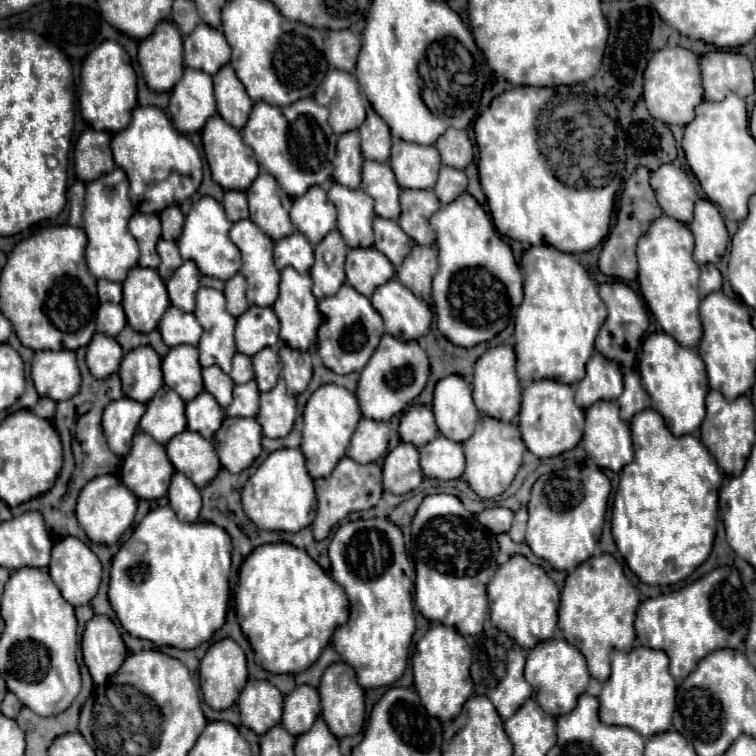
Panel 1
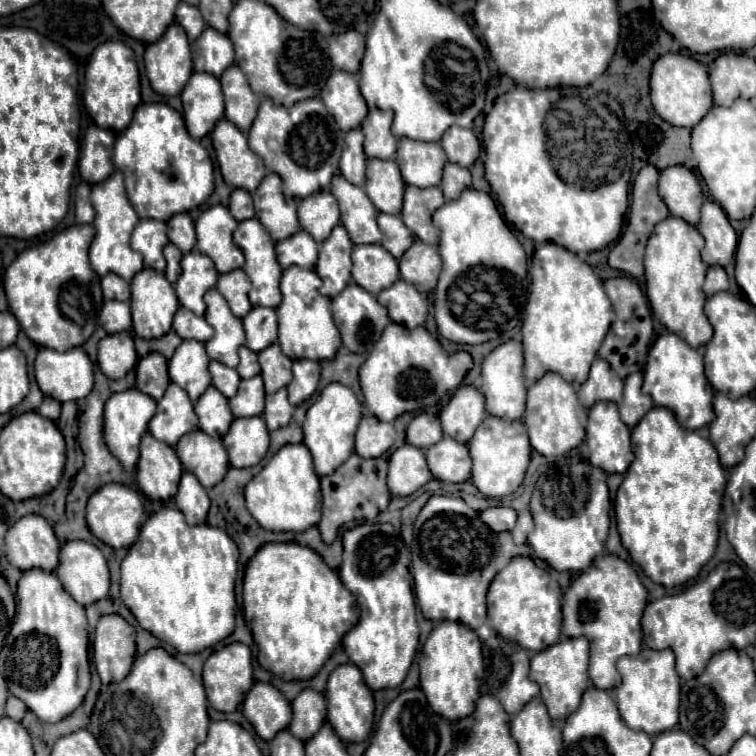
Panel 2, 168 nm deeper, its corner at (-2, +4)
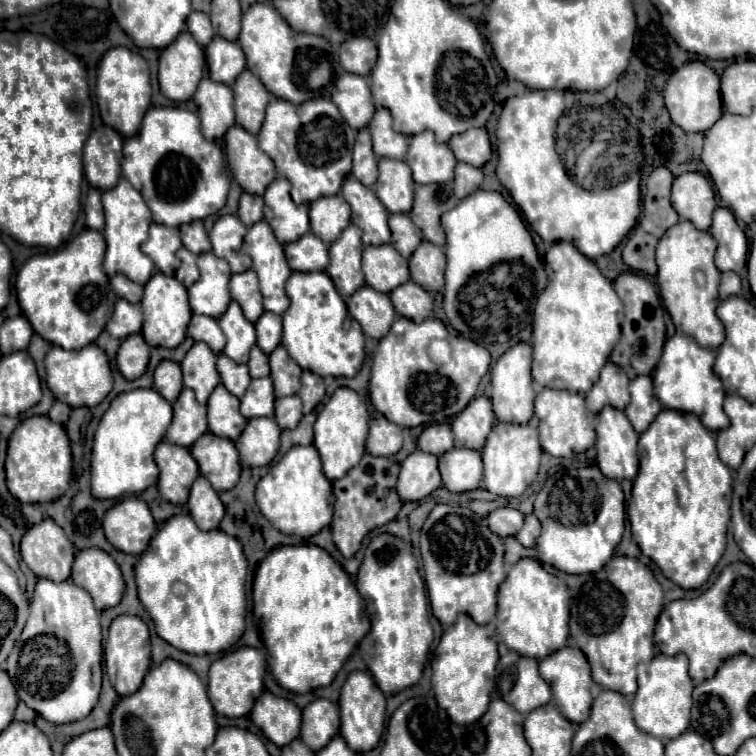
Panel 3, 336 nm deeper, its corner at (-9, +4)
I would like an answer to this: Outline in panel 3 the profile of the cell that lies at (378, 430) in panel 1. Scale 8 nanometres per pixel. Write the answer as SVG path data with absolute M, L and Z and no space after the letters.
M376 417L370 423L370 433L366 441L366 451L374 457L390 457L402 447L402 427L390 423L386 417Z

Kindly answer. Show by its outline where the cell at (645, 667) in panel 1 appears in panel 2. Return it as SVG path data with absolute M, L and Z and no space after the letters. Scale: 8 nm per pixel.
M643 649L637 657L621 657L617 661L623 683L615 689L615 701L627 727L647 735L659 735L679 723L681 681L675 671L675 653L671 649Z

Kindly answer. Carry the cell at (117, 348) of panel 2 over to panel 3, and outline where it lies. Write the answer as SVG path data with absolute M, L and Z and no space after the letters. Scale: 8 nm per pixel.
M136 333L132 337L126 337L122 341L118 353L116 353L118 371L126 379L136 379L136 377L140 377L146 371L148 357L150 357L150 347L140 337L140 333Z

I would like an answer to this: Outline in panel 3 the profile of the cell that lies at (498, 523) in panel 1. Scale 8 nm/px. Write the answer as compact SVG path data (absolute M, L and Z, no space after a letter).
M512 507L496 509L488 515L488 527L500 537L516 535L522 529L522 525L524 525L524 515Z

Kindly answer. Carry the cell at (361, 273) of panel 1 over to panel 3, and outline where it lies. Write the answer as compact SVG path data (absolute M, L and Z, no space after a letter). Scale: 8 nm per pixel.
M368 245L364 249L364 277L372 289L390 293L410 279L408 261L392 245Z

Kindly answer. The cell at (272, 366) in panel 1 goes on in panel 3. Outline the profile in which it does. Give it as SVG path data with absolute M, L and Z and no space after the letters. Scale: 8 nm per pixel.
M278 345L272 353L270 353L270 377L274 381L274 393L276 397L286 397L286 395L294 395L300 389L300 375L302 369L296 365L296 361L292 361L286 353L286 349L282 345Z

